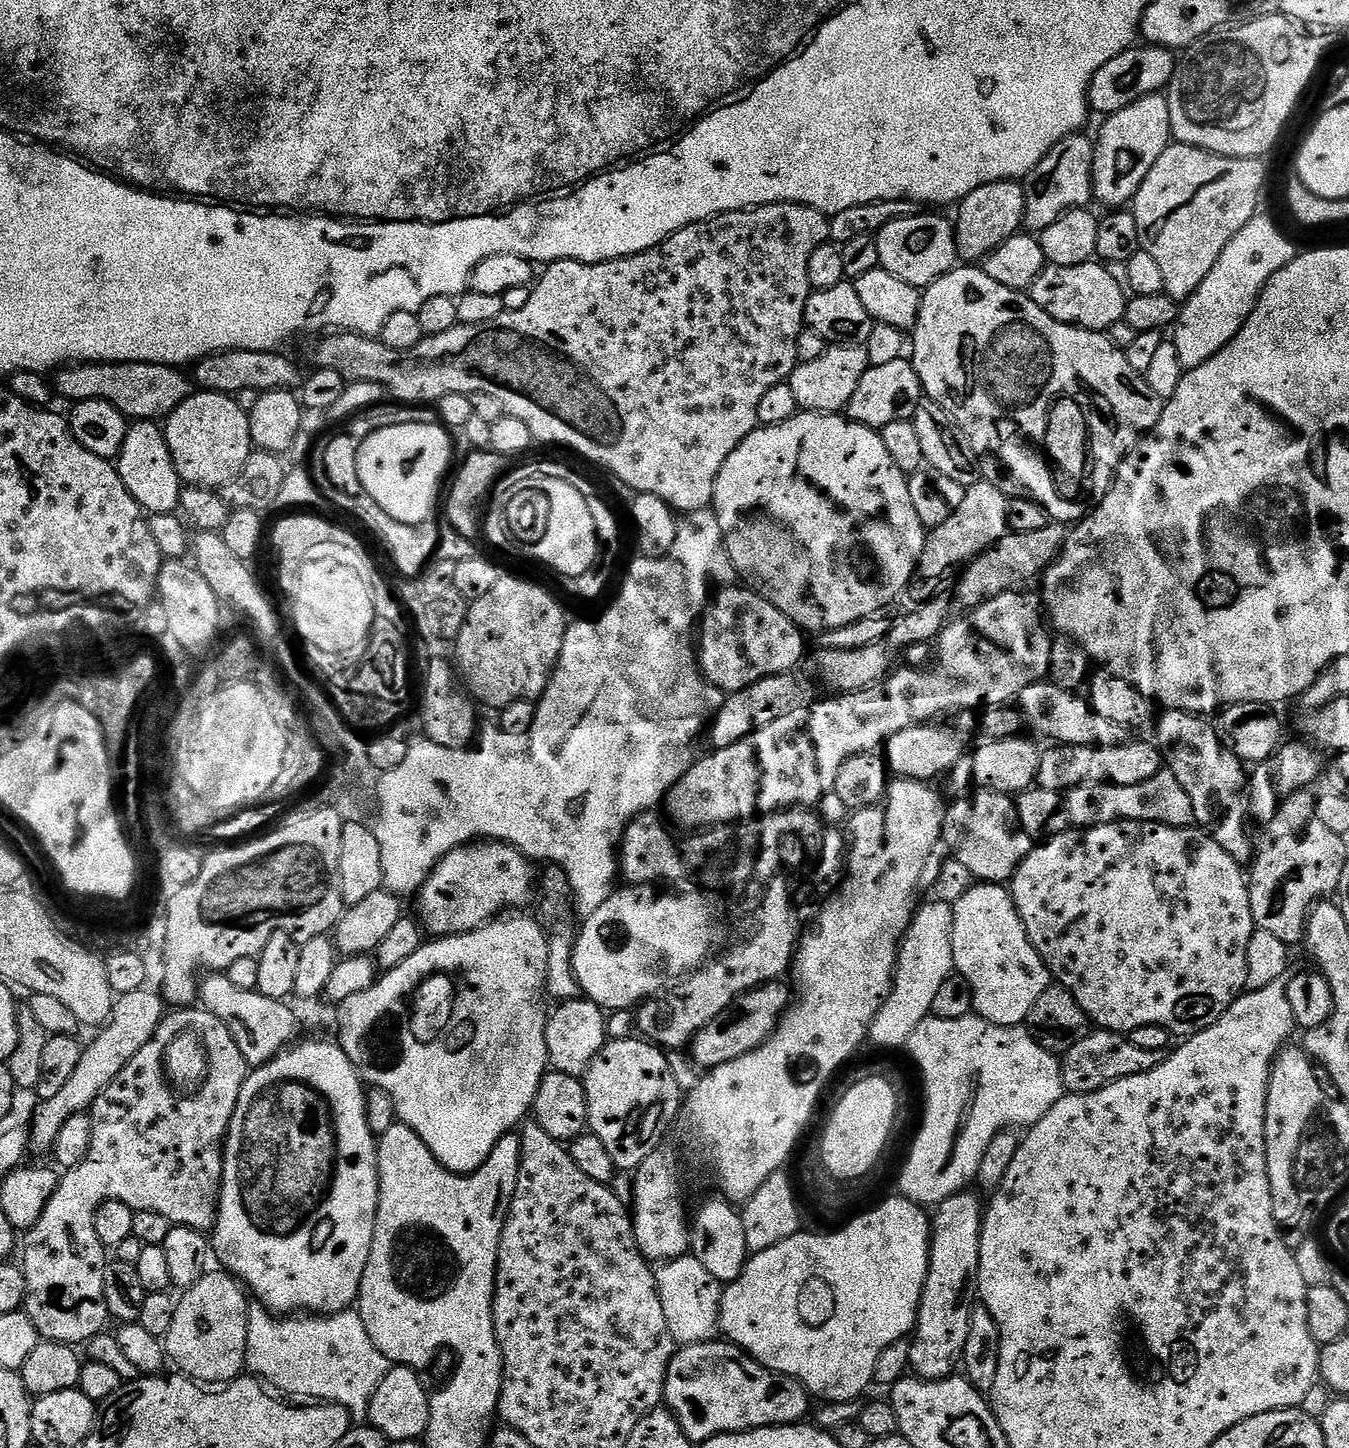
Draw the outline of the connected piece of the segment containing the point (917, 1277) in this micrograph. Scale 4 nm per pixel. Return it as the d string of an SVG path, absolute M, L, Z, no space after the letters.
M895 1198L880 1204L876 1209L865 1210L858 1216L851 1217L848 1224L841 1232L832 1232L829 1236L811 1236L807 1230L801 1230L796 1235L778 1242L778 1246L770 1246L770 1250L762 1250L755 1253L745 1264L737 1280L731 1281L723 1289L720 1298L720 1327L724 1332L723 1339L729 1344L741 1348L747 1356L757 1360L764 1368L776 1372L779 1376L789 1376L796 1380L807 1390L809 1397L822 1400L820 1402L831 1402L833 1404L846 1403L861 1399L865 1395L868 1384L873 1383L872 1375L874 1366L878 1362L878 1354L886 1350L894 1342L911 1337L913 1335L920 1299L924 1283L928 1277L928 1263L930 1262L930 1246L932 1245L932 1225L930 1216L923 1207L913 1203L911 1200Z

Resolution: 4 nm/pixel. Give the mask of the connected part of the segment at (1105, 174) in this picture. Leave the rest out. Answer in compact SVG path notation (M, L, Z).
M1164 94L1147 96L1126 106L1126 110L1111 113L1105 120L1108 121L1101 126L1100 133L1094 136L1092 190L1097 201L1112 204L1108 206L1124 206L1135 197L1146 174L1150 174L1150 166L1154 166L1173 143L1168 97Z

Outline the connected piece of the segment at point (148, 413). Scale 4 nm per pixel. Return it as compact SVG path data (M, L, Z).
M72 362L55 373L54 388L71 402L105 400L116 407L125 418L133 421L159 421L167 418L194 391L189 373L170 364L122 362L121 364L88 364Z

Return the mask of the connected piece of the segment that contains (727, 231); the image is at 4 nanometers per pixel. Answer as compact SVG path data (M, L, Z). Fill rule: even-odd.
M760 204L742 212L723 212L710 220L691 224L674 235L633 256L617 260L603 260L601 264L583 264L577 260L554 260L547 265L544 277L535 281L530 302L522 310L505 311L498 318L477 324L456 323L453 328L437 336L425 336L405 352L390 350L380 339L359 334L328 334L318 348L319 367L333 368L346 382L365 380L378 382L393 401L417 406L435 402L451 392L494 394L502 401L505 413L522 418L530 426L533 441L544 444L565 444L592 464L609 468L633 493L654 494L662 498L677 513L687 514L712 507L714 486L722 474L722 462L760 424L758 402L766 390L785 383L798 363L796 346L798 334L803 332L804 311L812 286L807 278L811 255L823 244L829 243L829 217L805 204Z

